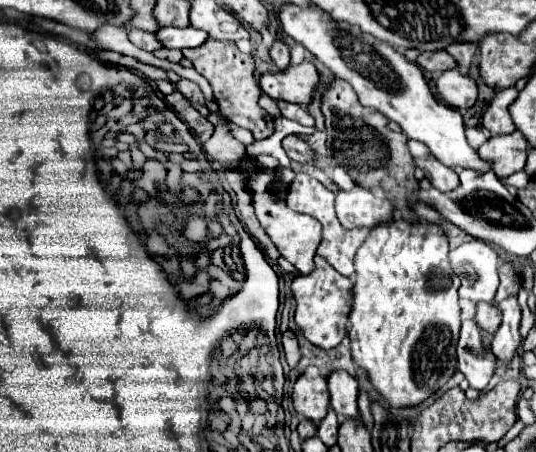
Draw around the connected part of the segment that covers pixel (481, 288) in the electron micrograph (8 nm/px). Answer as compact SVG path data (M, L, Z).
M484 240L466 242L450 250L454 274L462 280L460 298L494 304L498 290L498 254Z

